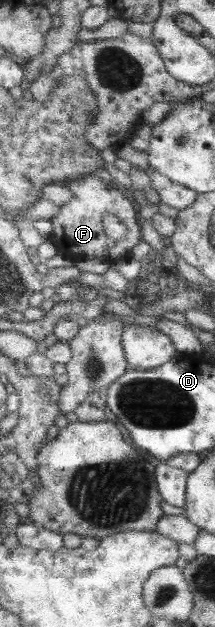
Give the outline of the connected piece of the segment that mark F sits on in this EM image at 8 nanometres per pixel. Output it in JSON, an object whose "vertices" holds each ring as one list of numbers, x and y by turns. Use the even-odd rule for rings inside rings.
{"vertices":[[94,174,76,177,64,183,64,186,68,187,74,196,60,206,60,213,56,217,50,219,53,228,48,238,58,247,60,255,72,262,97,257,111,267,132,258,133,249,143,239,143,231,142,225,138,223,138,207,132,203,127,191],[110,213,117,215,128,226,130,233,124,241,114,241,107,236,103,221]]}

